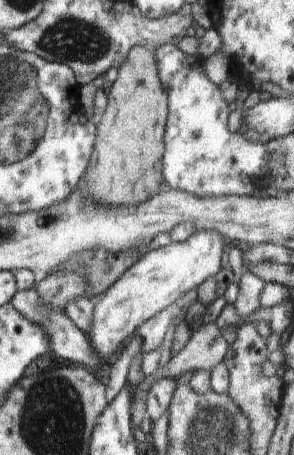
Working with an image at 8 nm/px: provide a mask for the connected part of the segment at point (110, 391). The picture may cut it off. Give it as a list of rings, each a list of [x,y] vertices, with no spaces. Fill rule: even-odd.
[[[134,337],[126,348],[122,348],[118,353],[118,360],[110,368],[108,374],[108,385],[105,386],[105,399],[112,402],[116,395],[126,386],[127,374],[130,363],[134,356],[141,352],[141,338]]]

